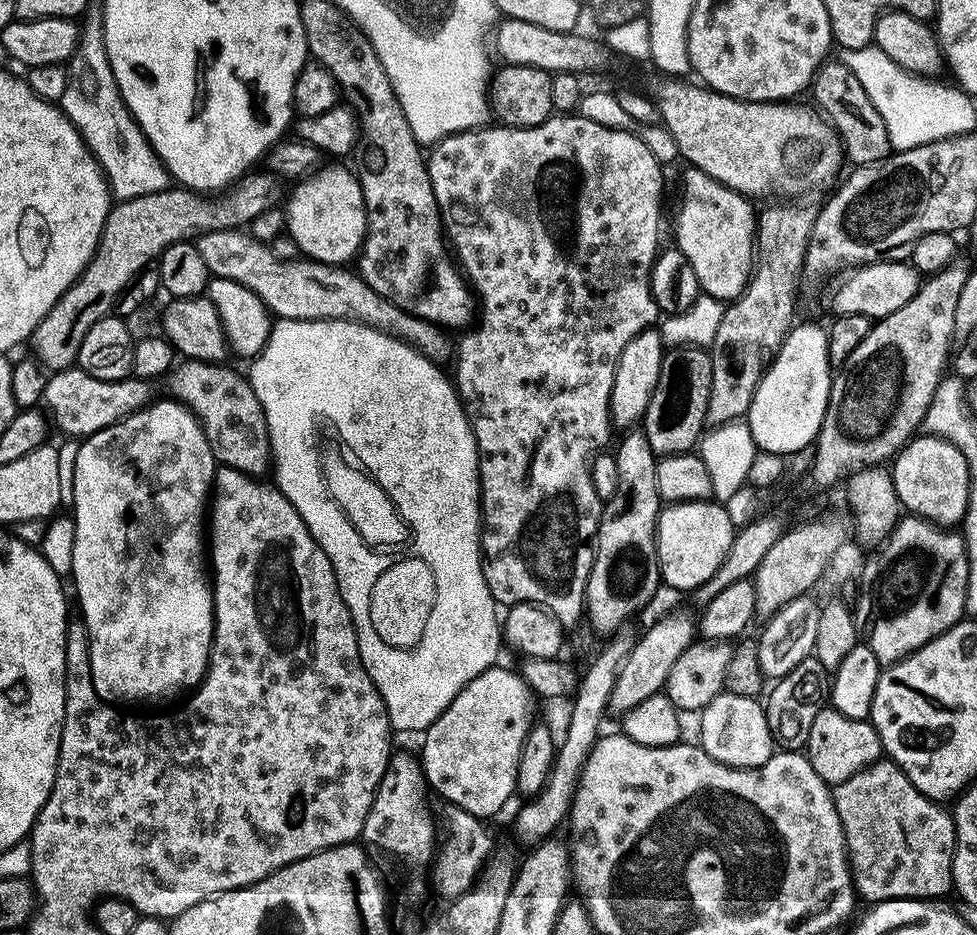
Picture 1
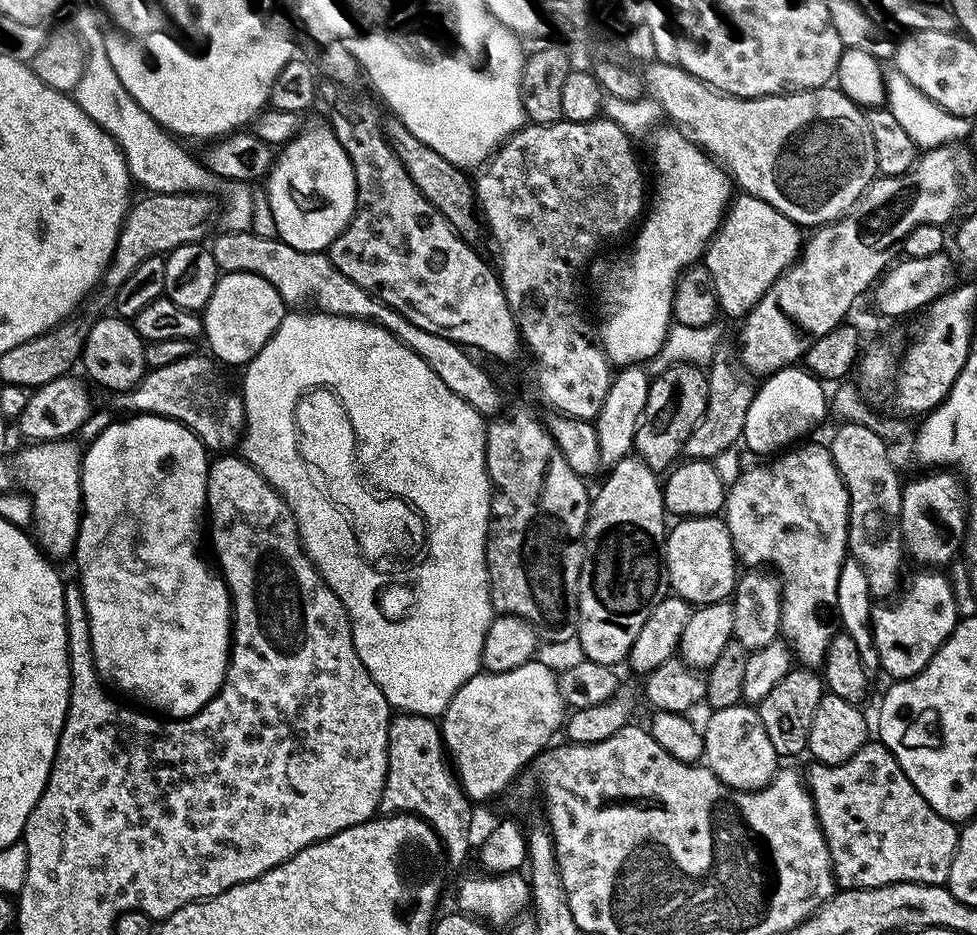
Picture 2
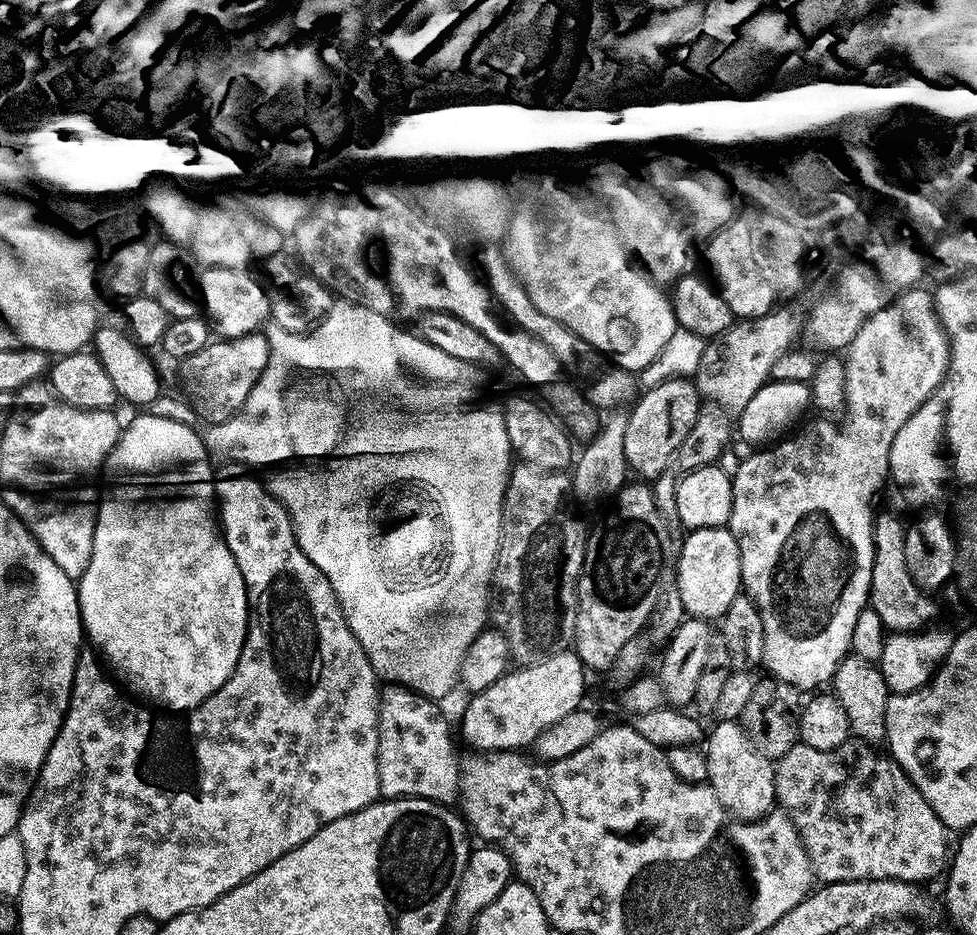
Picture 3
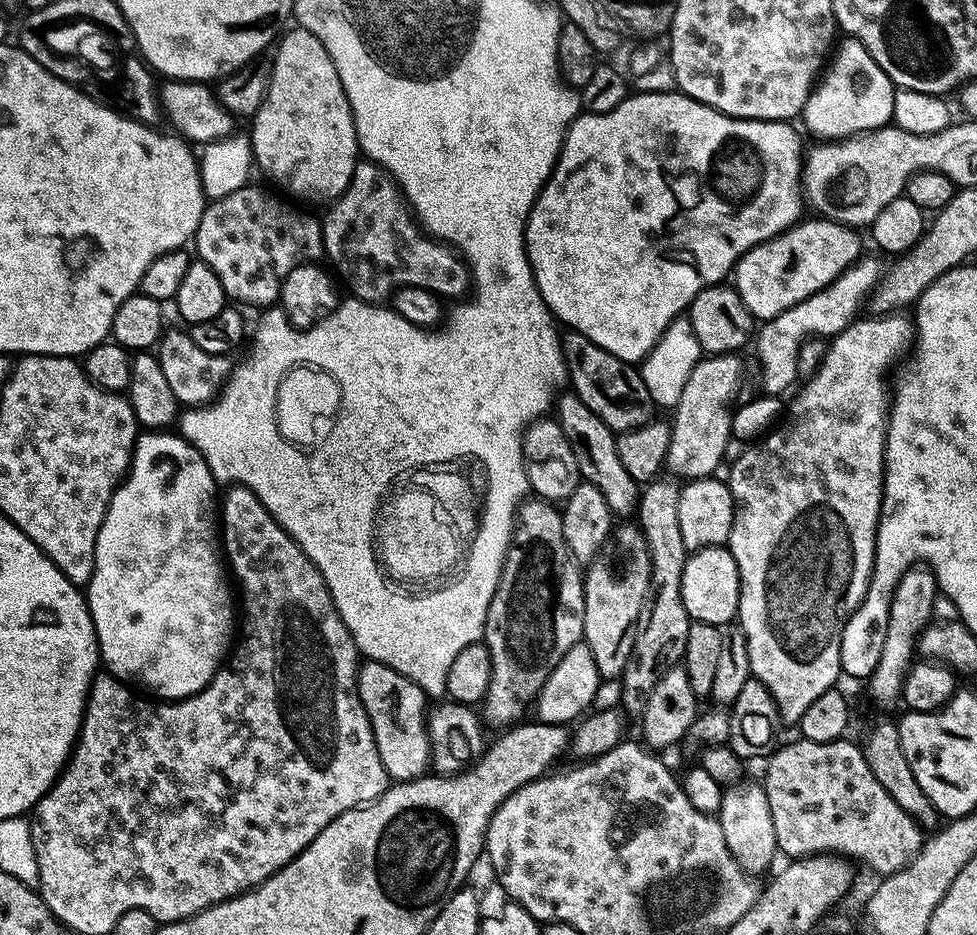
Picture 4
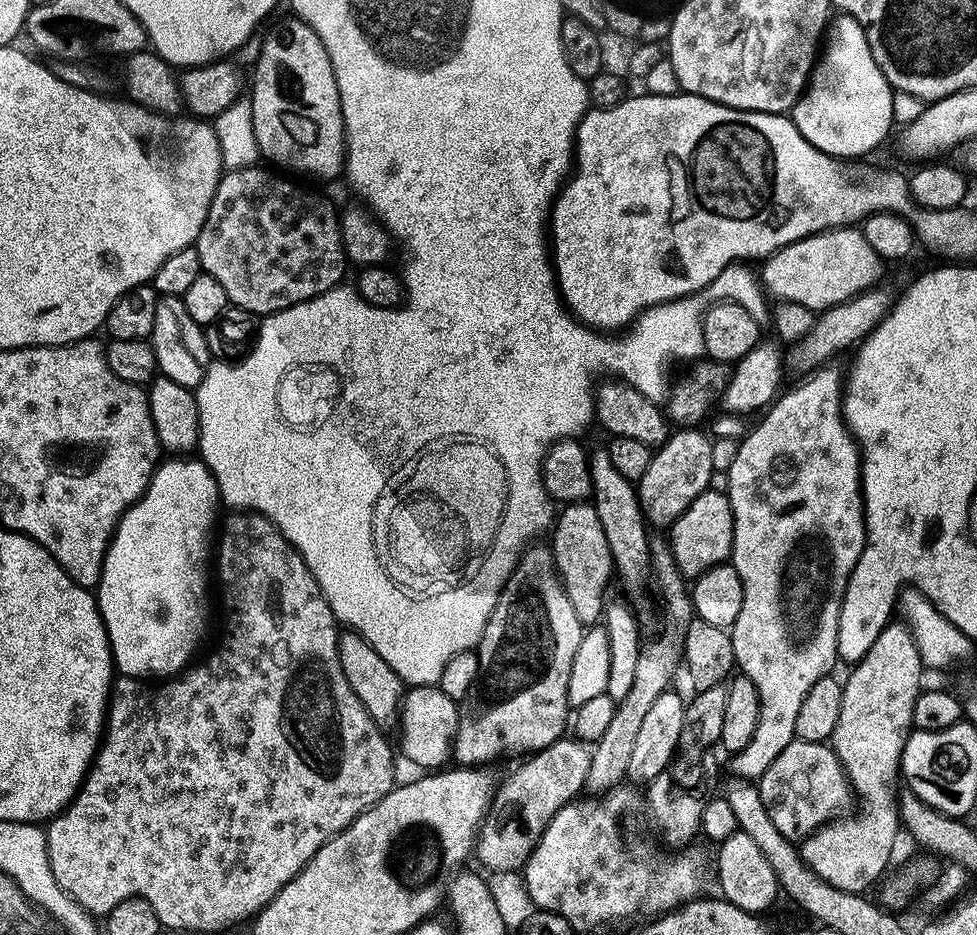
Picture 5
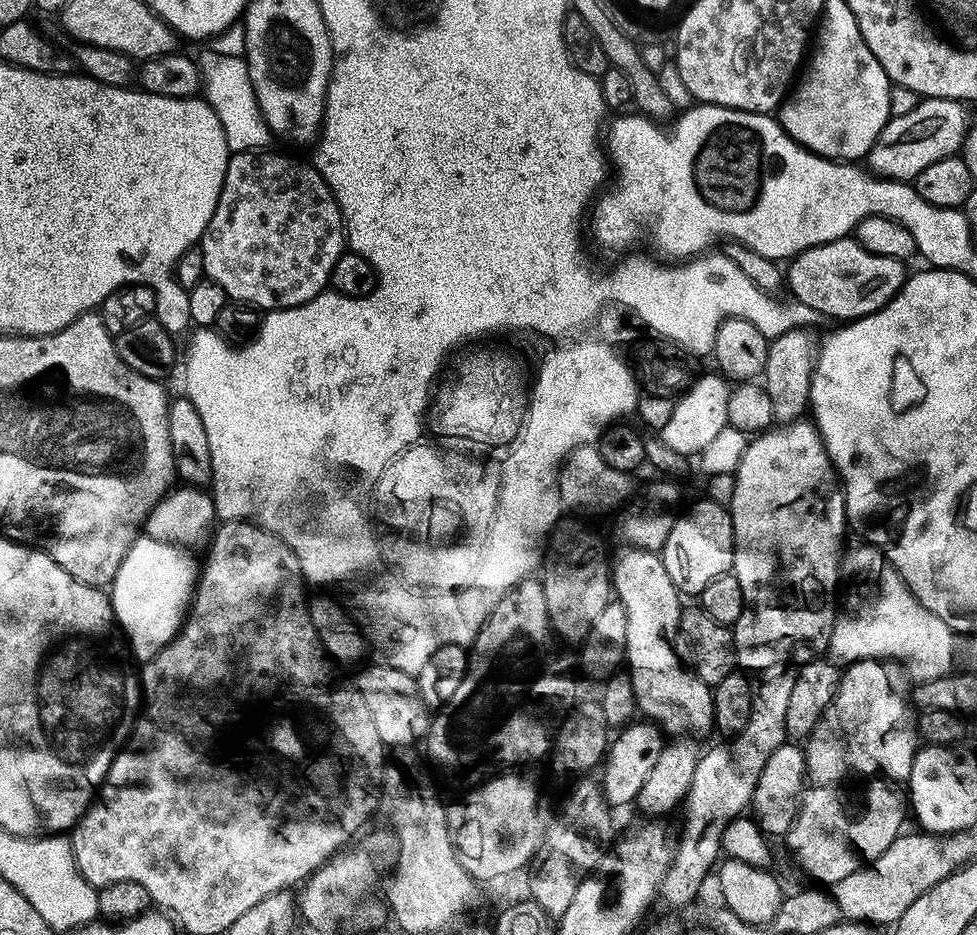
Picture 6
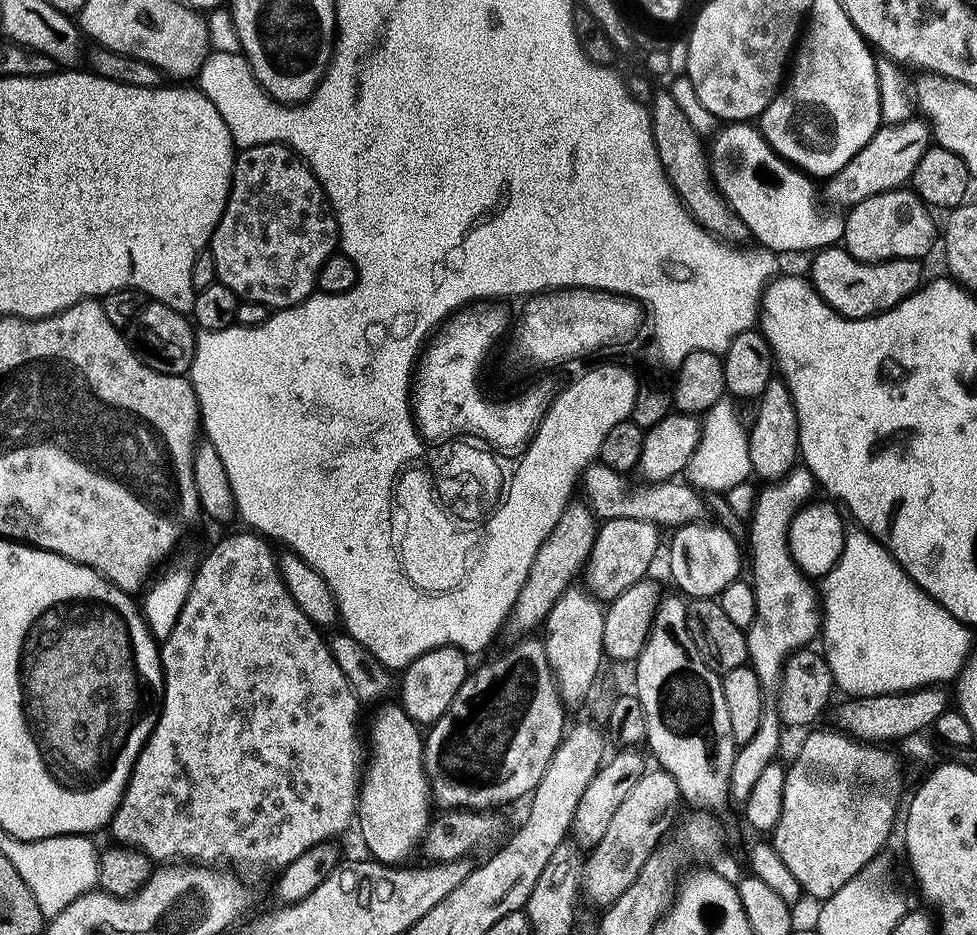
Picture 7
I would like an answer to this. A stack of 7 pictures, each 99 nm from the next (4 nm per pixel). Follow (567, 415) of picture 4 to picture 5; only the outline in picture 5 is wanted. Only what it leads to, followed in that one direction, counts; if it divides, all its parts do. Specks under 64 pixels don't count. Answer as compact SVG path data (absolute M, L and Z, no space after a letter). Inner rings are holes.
M600 450L600 452L592 452L590 456L590 465L591 465L591 474L592 474L592 493L591 499L594 501L596 506L596 513L598 514L598 522L602 522L602 530L606 530L606 542L610 546L610 554L612 555L612 563L614 565L615 571L618 573L619 579L620 576L624 579L624 588L628 592L640 592L644 588L644 580L646 584L646 577L650 572L650 565L652 563L652 551L648 549L648 542L650 539L650 533L644 529L646 527L646 519L644 517L644 512L640 508L639 494L637 492L637 485L631 480L622 478L622 474L618 474L618 470L614 470L614 466L610 462L610 454L606 450Z

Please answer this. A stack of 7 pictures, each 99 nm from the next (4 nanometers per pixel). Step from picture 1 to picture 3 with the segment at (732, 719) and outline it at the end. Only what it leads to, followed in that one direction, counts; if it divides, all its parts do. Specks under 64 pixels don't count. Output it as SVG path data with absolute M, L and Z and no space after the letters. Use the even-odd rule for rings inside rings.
M720 720L717 725L717 728L713 732L711 729L706 736L707 783L716 792L716 797L720 799L722 806L728 809L737 821L763 821L768 813L777 807L774 786L776 769L773 761L758 751L751 736L745 732L743 723Z

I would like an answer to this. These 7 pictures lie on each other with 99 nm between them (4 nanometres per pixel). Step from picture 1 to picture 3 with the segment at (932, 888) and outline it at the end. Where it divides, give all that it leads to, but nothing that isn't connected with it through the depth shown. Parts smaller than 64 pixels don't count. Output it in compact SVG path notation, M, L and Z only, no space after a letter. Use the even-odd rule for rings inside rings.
M849 738L832 752L814 750L814 746L797 742L775 761L777 805L794 822L817 881L833 884L855 880L905 880L908 884L916 884L938 875L940 867L942 872L949 859L949 829L944 827L899 764L881 752L855 738Z

